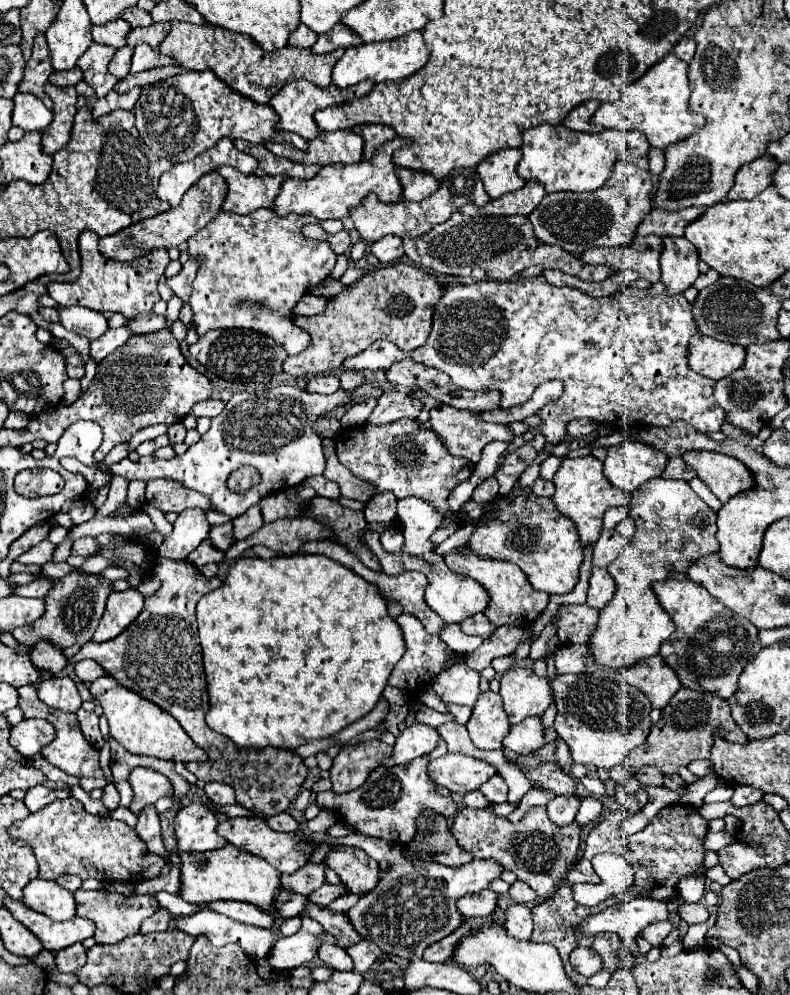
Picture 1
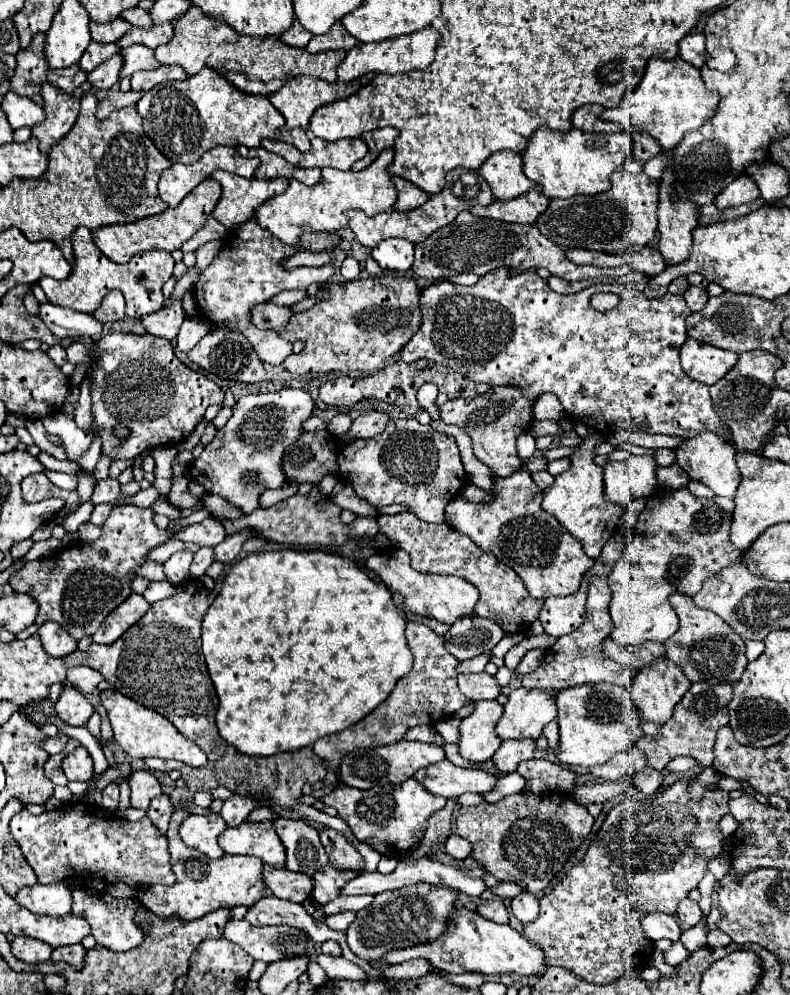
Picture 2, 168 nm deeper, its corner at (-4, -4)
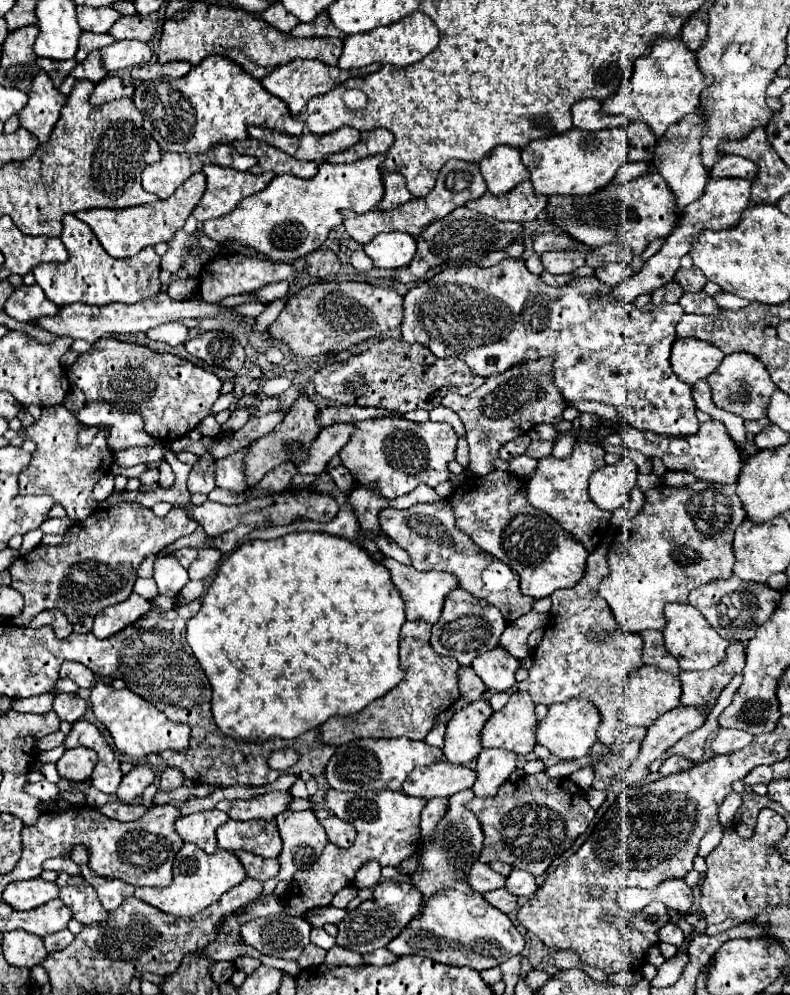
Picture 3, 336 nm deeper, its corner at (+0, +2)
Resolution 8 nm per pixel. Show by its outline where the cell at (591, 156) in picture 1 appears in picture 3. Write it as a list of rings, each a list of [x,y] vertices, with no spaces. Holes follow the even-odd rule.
[[[570,128],[564,134],[556,134],[544,140],[532,140],[524,150],[522,150],[522,162],[530,170],[530,180],[534,184],[536,194],[552,196],[552,194],[592,194],[612,182],[616,172],[626,164],[626,154],[628,154],[628,138],[624,128],[610,128],[610,130],[598,130],[598,132],[588,132],[588,130],[578,130]]]

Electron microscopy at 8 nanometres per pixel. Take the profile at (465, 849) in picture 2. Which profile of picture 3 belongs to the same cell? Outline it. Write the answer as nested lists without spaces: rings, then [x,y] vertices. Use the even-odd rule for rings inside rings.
[[[462,790],[450,796],[450,806],[436,828],[434,844],[422,848],[420,852],[420,870],[412,876],[412,880],[414,886],[428,896],[420,916],[416,916],[408,928],[388,944],[388,950],[396,956],[418,954],[448,966],[486,970],[496,966],[496,946],[502,950],[504,960],[518,956],[524,950],[524,936],[516,930],[510,918],[490,906],[480,892],[474,892],[464,882],[464,872],[478,860],[484,840],[480,822],[464,808],[464,804],[472,798],[472,790]]]

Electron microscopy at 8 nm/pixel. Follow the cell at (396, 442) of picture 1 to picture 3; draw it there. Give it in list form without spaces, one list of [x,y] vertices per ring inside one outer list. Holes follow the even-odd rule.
[[[386,416],[386,418],[360,422],[352,438],[348,440],[348,444],[340,450],[340,460],[342,460],[342,466],[350,470],[358,486],[366,488],[372,484],[384,498],[396,498],[412,492],[418,484],[436,488],[440,482],[450,480],[452,472],[448,470],[448,464],[456,458],[456,440],[458,436],[454,428],[446,422],[432,422],[432,420],[412,422],[412,420],[406,420],[404,416]]]

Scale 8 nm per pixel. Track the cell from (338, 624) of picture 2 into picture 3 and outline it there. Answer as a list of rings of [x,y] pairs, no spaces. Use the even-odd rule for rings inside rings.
[[[294,532],[280,536],[276,540],[252,540],[236,548],[222,564],[220,570],[206,590],[202,598],[202,608],[196,616],[188,620],[186,636],[192,652],[196,654],[204,674],[212,684],[212,714],[214,722],[226,736],[234,738],[236,742],[266,742],[270,738],[298,738],[300,734],[320,728],[332,716],[350,716],[360,712],[372,700],[390,692],[402,678],[404,670],[398,662],[398,638],[400,628],[406,622],[404,616],[404,600],[400,598],[398,590],[392,588],[392,580],[388,570],[374,562],[364,548],[356,542],[344,540],[340,536],[330,536],[324,532]]]

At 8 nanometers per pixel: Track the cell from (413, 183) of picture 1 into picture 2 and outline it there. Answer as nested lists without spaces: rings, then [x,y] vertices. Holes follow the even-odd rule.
[[[392,176],[392,182],[398,190],[398,200],[394,204],[394,210],[400,210],[400,212],[408,212],[412,208],[418,208],[422,206],[426,200],[428,200],[428,194],[424,194],[418,186],[414,186],[412,182],[400,178],[400,176]]]

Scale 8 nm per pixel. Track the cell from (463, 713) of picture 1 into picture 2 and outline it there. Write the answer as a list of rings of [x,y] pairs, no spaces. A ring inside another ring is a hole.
[[[408,622],[406,626],[406,640],[408,648],[412,650],[414,656],[414,668],[408,676],[404,676],[392,694],[378,706],[374,708],[366,718],[362,718],[358,724],[332,734],[332,736],[322,736],[314,744],[314,752],[324,758],[330,766],[330,770],[338,770],[340,758],[346,752],[358,750],[358,748],[376,748],[382,744],[394,744],[404,738],[404,734],[418,726],[418,724],[436,724],[438,720],[456,714],[464,704],[466,696],[460,692],[456,684],[456,666],[458,660],[444,650],[442,638],[426,624],[422,622]]]

